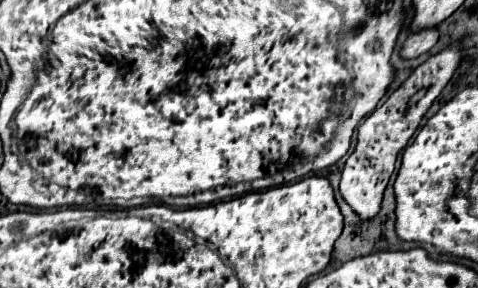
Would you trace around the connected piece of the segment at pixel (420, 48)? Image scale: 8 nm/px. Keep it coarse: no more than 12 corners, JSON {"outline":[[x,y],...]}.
{"outline":[[438,30],[410,34],[400,58],[412,60],[438,42]]}

